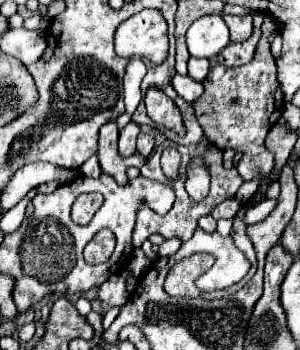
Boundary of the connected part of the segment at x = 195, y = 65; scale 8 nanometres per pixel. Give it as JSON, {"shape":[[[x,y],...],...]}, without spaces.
{"shape":[[[195,57],[189,59],[189,77],[191,79],[195,79],[195,81],[201,83],[207,77],[209,69],[211,69],[211,65],[209,65],[207,59],[195,59]]]}

